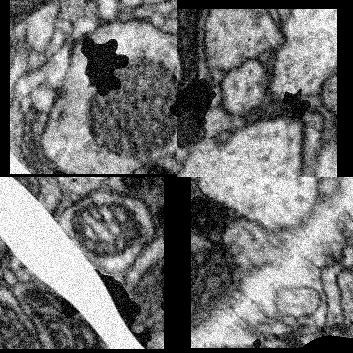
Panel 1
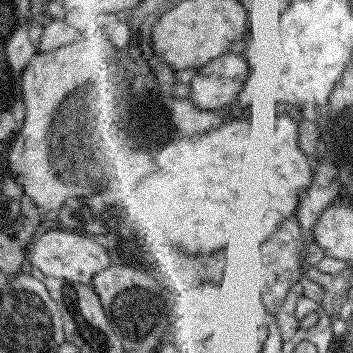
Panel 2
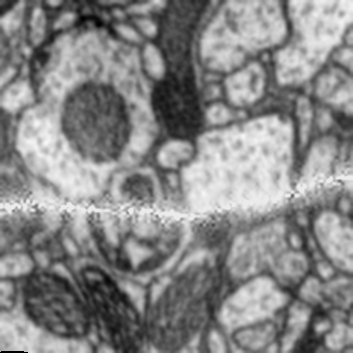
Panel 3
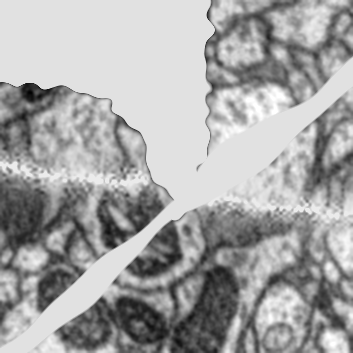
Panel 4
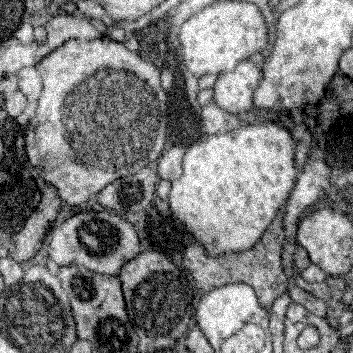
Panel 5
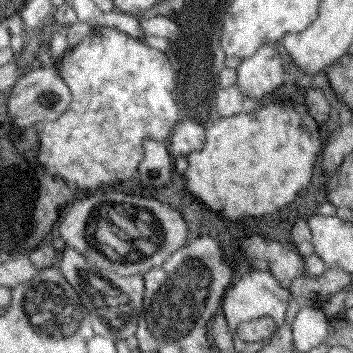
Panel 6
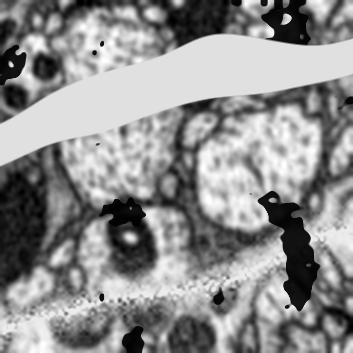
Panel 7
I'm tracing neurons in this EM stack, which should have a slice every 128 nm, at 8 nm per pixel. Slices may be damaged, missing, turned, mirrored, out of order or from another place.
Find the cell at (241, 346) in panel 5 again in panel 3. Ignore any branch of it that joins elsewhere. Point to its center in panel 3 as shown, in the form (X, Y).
(257, 339)

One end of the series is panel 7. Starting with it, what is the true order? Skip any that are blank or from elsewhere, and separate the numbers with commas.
7, 4, 6, 3, 1, 5, 2

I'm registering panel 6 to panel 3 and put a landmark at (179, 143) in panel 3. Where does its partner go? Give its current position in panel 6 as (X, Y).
(188, 139)

